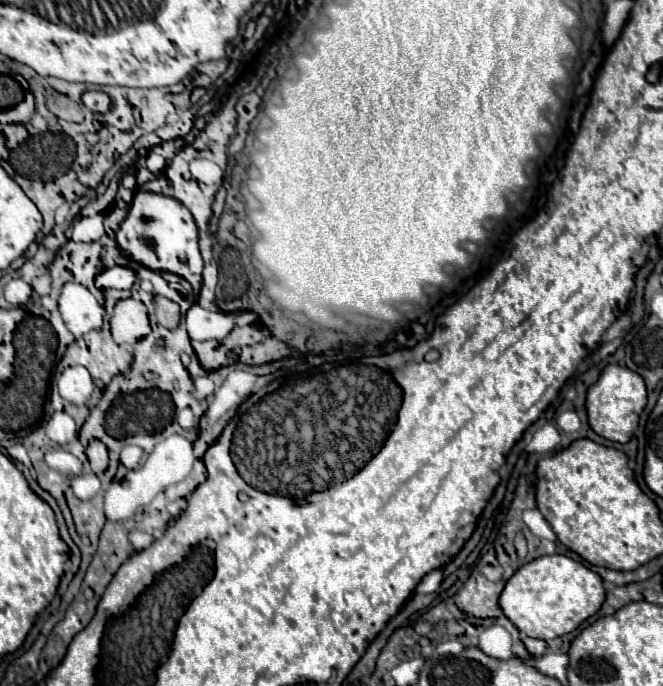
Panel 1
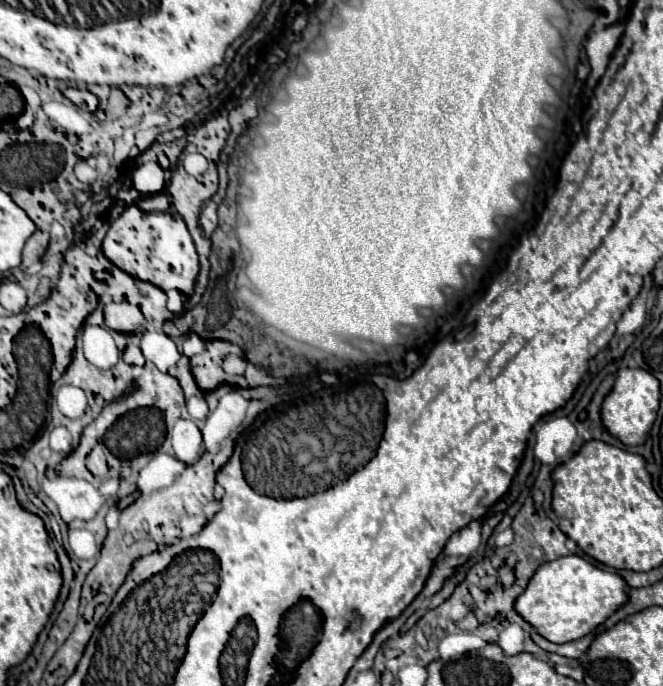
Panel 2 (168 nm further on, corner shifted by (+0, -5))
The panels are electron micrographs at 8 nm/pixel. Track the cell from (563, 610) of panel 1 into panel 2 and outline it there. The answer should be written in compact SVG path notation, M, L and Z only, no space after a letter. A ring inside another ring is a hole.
M567 555L549 563L543 563L527 589L515 601L515 609L537 631L553 643L569 643L585 637L597 629L609 615L629 601L627 581L611 571L595 567L579 555Z

